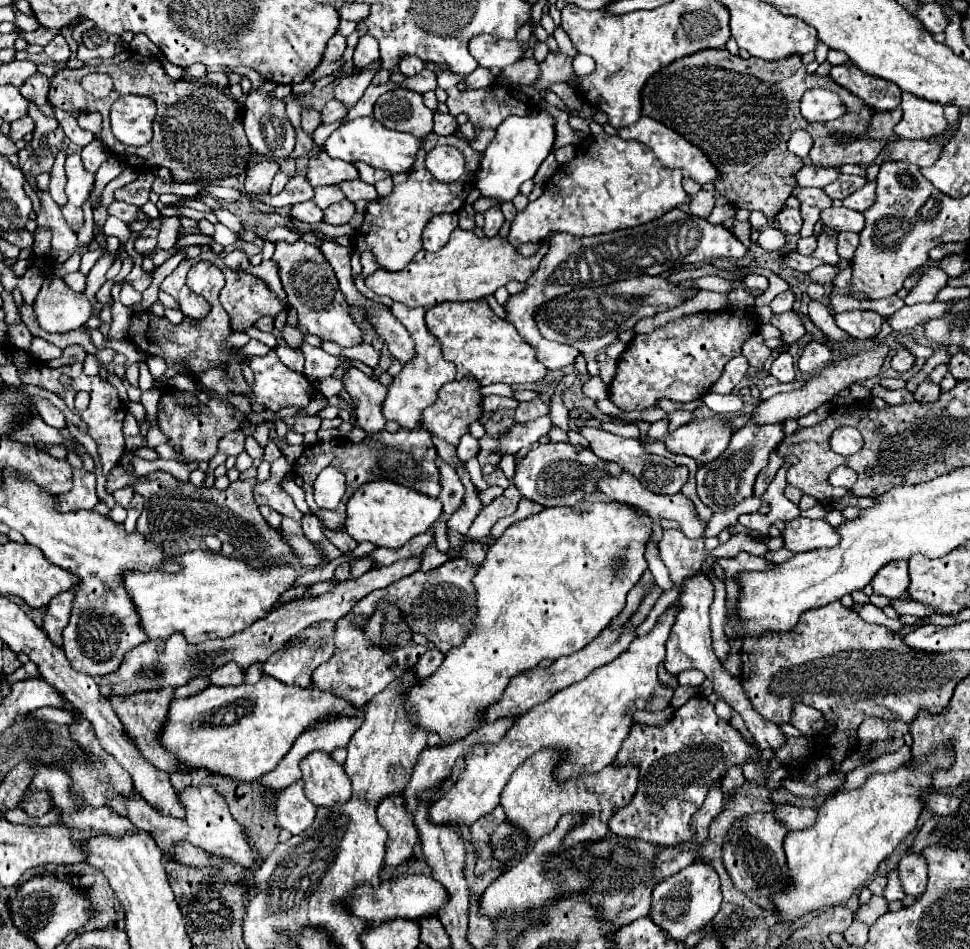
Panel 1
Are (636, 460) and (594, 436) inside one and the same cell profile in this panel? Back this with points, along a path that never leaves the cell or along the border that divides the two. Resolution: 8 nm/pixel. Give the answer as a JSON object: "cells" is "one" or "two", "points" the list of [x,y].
{"cells":"one","points":[[615,449]]}

